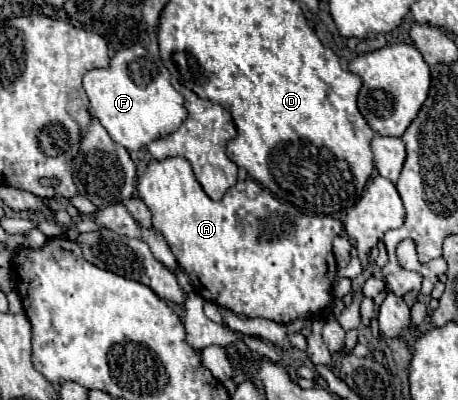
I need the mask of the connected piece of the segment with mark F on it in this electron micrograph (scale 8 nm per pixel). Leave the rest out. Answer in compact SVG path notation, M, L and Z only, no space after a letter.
M142 45L120 49L108 67L88 71L84 75L84 89L92 115L102 123L108 135L128 151L138 151L154 139L174 133L188 115L184 97L170 85L168 69L160 59L152 59Z

